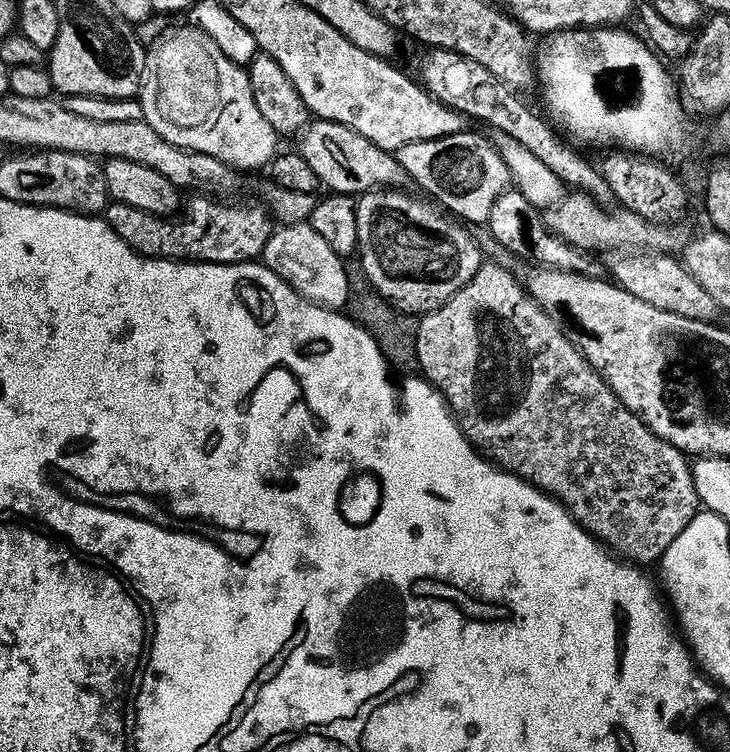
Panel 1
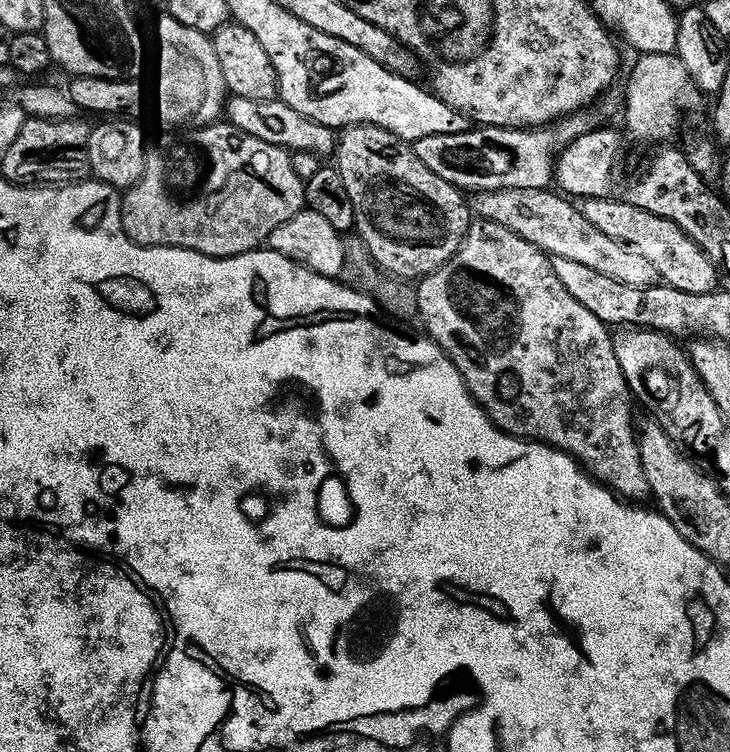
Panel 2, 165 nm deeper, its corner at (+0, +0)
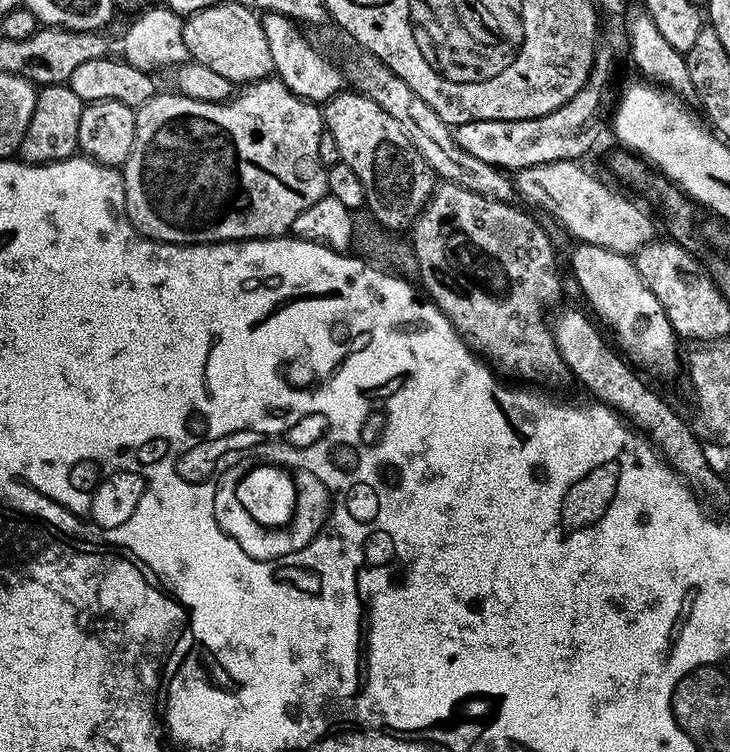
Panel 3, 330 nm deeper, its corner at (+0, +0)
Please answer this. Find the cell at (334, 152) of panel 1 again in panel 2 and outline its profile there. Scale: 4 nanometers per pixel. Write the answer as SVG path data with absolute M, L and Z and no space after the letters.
M231 95L225 101L224 114L229 123L235 125L236 128L240 128L244 133L253 134L264 142L270 142L271 145L278 145L292 152L312 152L326 158L326 155L329 157L335 153L338 144L333 129L298 114L293 107L286 105L279 98L258 100Z

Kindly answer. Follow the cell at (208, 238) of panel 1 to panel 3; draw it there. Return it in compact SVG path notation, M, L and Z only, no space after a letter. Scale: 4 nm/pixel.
M269 78L267 80L254 80L251 85L243 89L244 92L233 95L230 100L225 103L215 104L214 102L195 101L194 98L182 96L161 91L159 94L150 97L141 108L136 109L136 125L134 126L134 150L130 150L130 158L126 158L126 162L122 165L122 175L124 177L124 209L128 215L128 223L132 224L141 236L146 236L150 240L155 240L162 244L230 244L237 240L271 240L280 238L291 229L294 218L298 218L298 214L302 214L302 210L307 210L310 206L314 206L314 202L318 202L318 198L322 198L328 191L328 173L323 162L319 158L319 140L320 136L326 131L324 126L323 111L313 101L304 100L301 96L296 96L279 78Z

